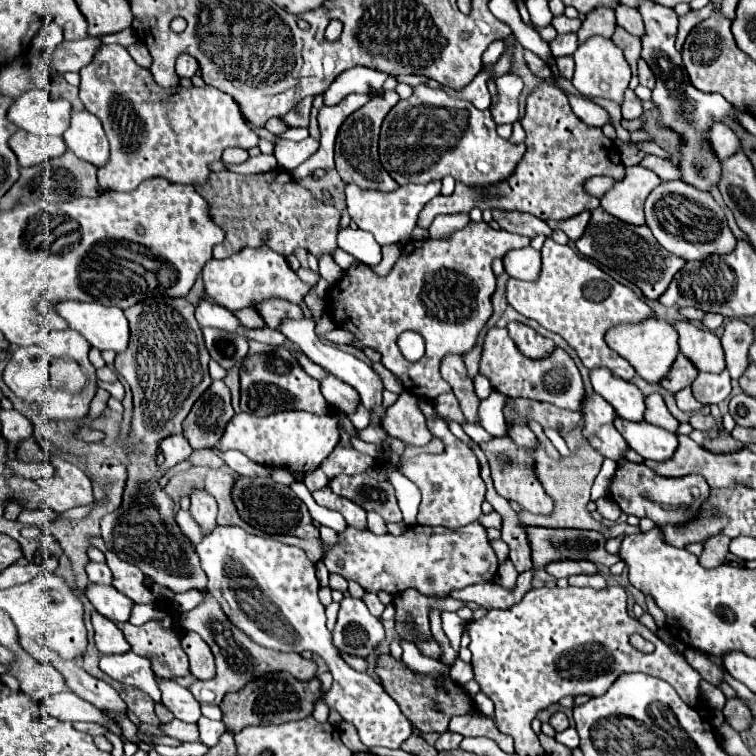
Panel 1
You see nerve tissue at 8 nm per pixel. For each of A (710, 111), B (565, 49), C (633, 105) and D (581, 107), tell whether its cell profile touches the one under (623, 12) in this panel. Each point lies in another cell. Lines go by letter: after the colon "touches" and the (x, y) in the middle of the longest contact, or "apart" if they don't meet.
A: touches (642, 21)
B: apart
C: apart
D: apart

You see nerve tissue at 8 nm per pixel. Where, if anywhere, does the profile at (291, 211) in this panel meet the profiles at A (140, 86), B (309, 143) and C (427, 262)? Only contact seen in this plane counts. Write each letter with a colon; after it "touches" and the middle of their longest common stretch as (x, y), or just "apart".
A: touches (206, 182)
B: touches (284, 169)
C: apart

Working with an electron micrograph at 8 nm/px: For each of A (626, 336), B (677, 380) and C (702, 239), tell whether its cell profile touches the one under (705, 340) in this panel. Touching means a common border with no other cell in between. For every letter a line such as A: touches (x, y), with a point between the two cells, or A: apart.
A: touches (677, 337)
B: touches (690, 360)
C: apart

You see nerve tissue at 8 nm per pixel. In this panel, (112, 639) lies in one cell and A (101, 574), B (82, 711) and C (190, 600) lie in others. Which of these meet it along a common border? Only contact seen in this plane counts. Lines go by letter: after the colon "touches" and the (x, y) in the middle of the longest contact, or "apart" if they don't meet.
A: apart
B: apart
C: apart

